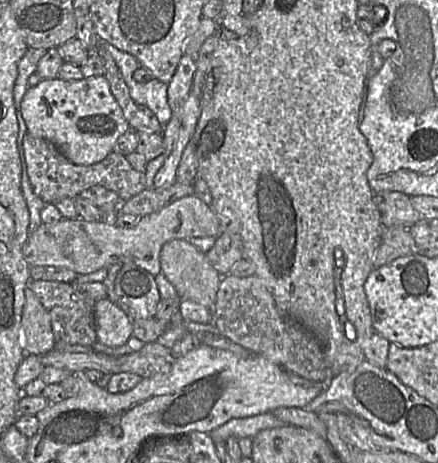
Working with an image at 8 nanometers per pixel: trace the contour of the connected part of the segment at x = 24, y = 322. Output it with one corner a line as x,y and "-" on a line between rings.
28,285
24,296
21,318
23,348
27,354
42,356
55,346
50,316

